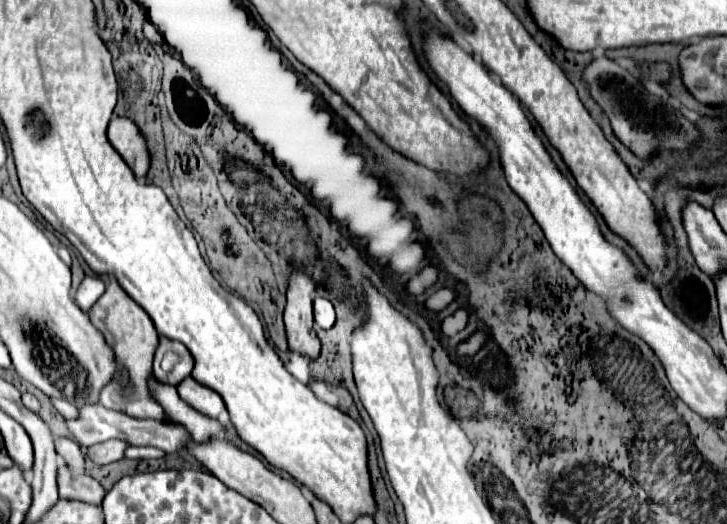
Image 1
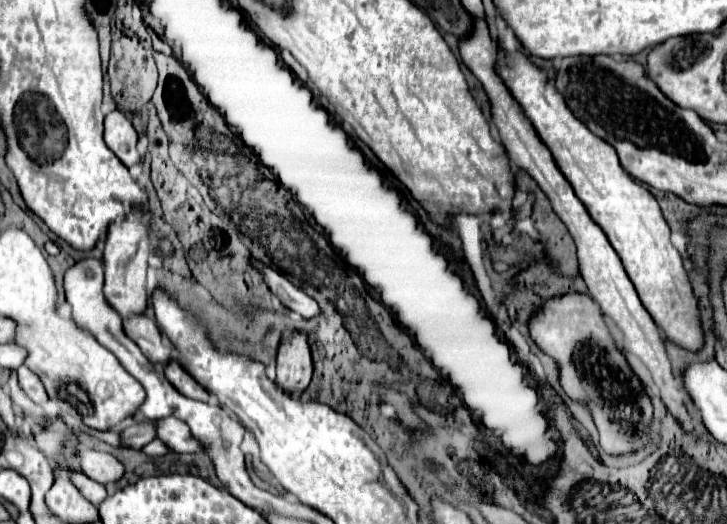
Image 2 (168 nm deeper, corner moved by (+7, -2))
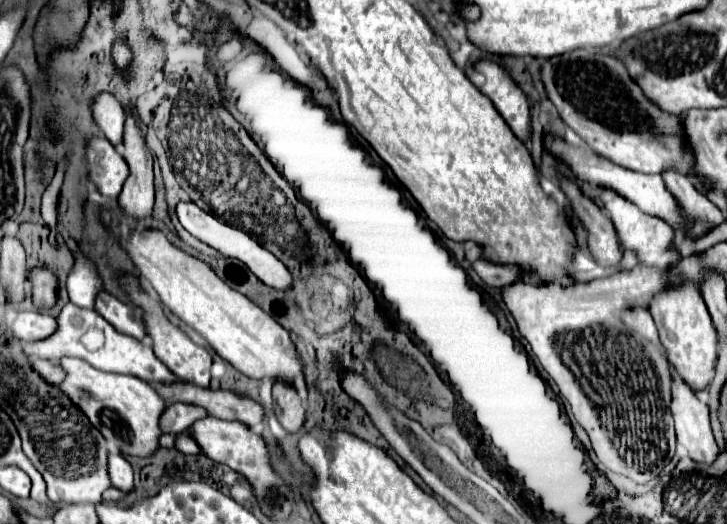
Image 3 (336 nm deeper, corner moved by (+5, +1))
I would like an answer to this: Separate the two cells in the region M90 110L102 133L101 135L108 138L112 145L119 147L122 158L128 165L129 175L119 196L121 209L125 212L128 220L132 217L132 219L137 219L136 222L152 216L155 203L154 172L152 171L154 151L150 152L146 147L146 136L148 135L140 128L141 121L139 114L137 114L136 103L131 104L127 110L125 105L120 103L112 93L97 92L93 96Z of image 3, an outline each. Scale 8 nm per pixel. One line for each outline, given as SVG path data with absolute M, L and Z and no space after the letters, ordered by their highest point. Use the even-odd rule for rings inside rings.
M97 92L90 106L92 117L98 125L101 135L115 147L120 147L123 138L127 109L112 93Z
M133 103L127 110L123 138L119 147L122 158L126 161L129 170L129 175L119 196L119 205L125 212L127 219L130 220L132 217L132 219L137 219L136 222L152 216L155 203L154 172L152 171L154 151L148 151L148 147L146 147L146 136L148 135L142 131L140 125L141 121L139 114L137 114L137 106L136 103Z

